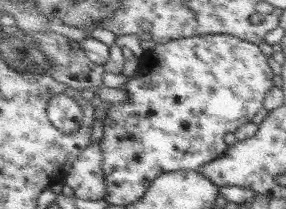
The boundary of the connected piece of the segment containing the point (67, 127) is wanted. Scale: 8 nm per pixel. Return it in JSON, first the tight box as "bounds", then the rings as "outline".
{"bounds":[47,93,84,134],"outline":[[[66,93],[55,95],[47,106],[49,122],[66,134],[74,134],[82,122],[84,113],[78,106],[77,100]]]}

